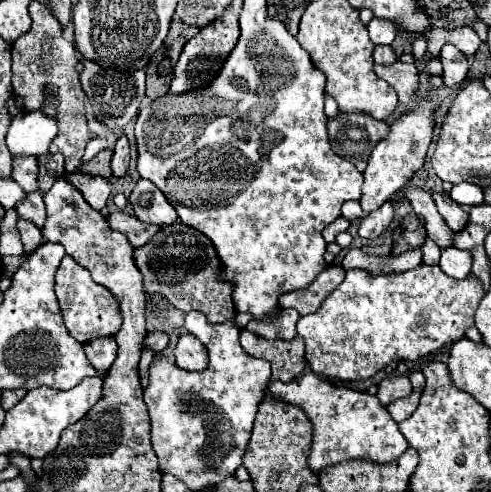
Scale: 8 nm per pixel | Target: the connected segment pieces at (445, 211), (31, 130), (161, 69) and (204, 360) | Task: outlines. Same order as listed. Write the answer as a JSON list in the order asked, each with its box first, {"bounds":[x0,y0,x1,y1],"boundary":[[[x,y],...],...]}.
[{"bounds":[433,193,469,233],"boundary":[[[433,193],[433,199],[435,199],[435,203],[437,203],[437,209],[439,209],[439,213],[441,213],[441,217],[445,219],[445,223],[455,231],[455,233],[459,233],[459,231],[463,231],[463,227],[465,227],[465,223],[467,223],[467,219],[469,219],[469,215],[449,197],[449,195],[439,195],[439,193]]]},{"bounds":[7,111,57,157],"boundary":[[[43,111],[19,113],[11,121],[7,133],[7,147],[13,155],[43,157],[47,155],[49,143],[55,135],[57,135],[57,121],[43,115]]]},{"bounds":[145,17,199,99],"boundary":[[[179,17],[171,21],[171,29],[163,47],[155,51],[145,73],[147,73],[147,97],[157,99],[169,91],[173,81],[173,67],[179,61],[179,53],[183,45],[199,33],[199,27],[187,27]]]},{"bounds":[173,333,209,371],"boundary":[[[187,333],[179,339],[173,355],[175,355],[175,363],[187,371],[203,371],[203,369],[207,369],[207,363],[209,363],[207,349],[191,333]]]}]

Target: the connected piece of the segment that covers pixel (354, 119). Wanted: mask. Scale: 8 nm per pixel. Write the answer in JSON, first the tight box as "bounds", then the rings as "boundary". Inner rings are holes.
{"bounds":[327,111,389,163],"boundary":[[[339,111],[337,117],[327,121],[331,149],[351,163],[367,159],[387,131],[389,125],[385,121],[377,121],[363,111]]]}

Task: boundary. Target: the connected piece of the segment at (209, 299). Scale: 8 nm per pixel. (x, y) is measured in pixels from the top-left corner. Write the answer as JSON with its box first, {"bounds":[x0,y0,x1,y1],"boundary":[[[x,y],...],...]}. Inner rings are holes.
{"bounds":[133,223,233,323],"boundary":[[[171,223],[171,225],[165,225],[161,227],[153,239],[149,243],[145,243],[143,247],[135,249],[133,251],[135,255],[135,263],[143,275],[143,287],[147,293],[161,293],[167,297],[169,303],[173,303],[177,309],[181,309],[183,313],[189,313],[189,311],[201,311],[207,315],[207,319],[211,323],[225,323],[227,319],[233,317],[233,301],[231,301],[231,291],[233,291],[233,285],[231,283],[221,283],[217,279],[219,275],[219,259],[217,259],[217,253],[211,245],[211,241],[195,231],[193,227],[187,227],[183,223]]]}

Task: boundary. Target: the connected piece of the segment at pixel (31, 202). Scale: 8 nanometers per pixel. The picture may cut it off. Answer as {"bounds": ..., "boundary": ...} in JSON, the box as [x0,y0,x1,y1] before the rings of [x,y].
{"bounds":[15,191,45,227],"boundary":[[[33,191],[31,195],[25,195],[15,205],[15,211],[19,213],[19,217],[33,221],[37,227],[43,227],[43,221],[45,221],[45,203],[43,203],[43,195],[39,191]]]}

